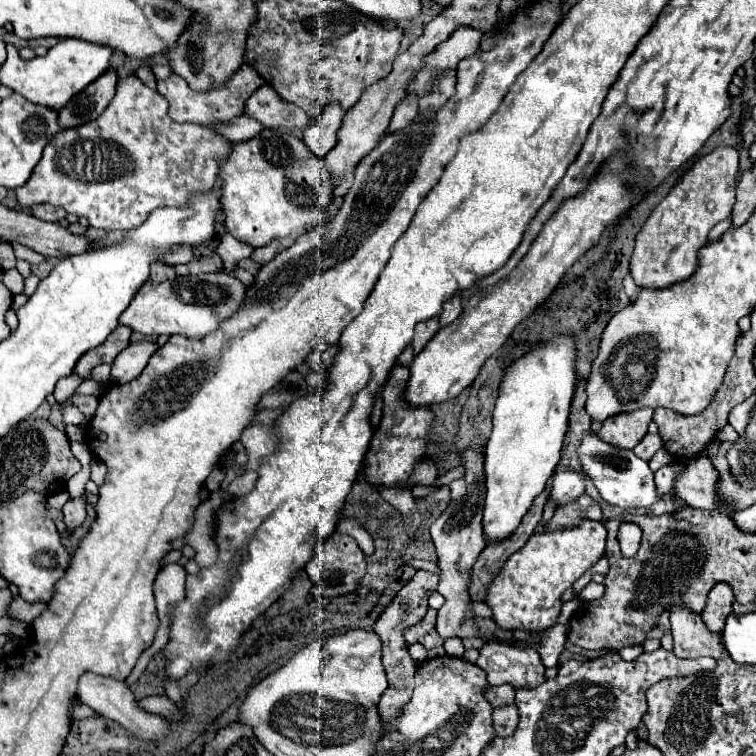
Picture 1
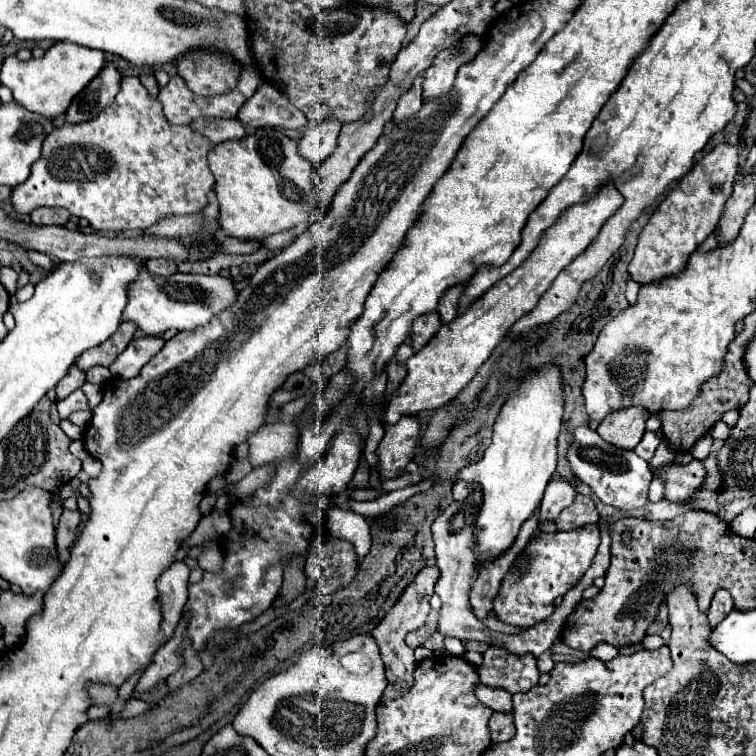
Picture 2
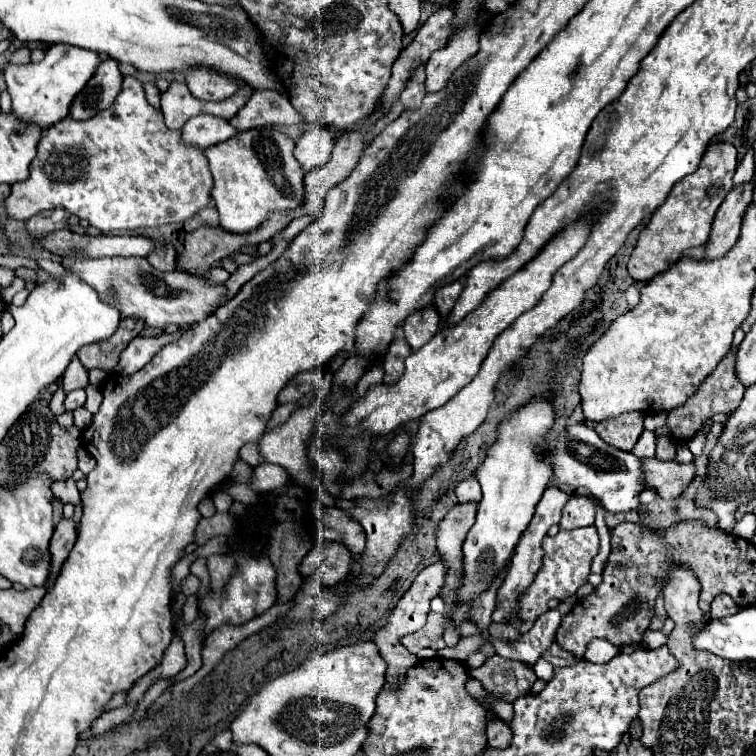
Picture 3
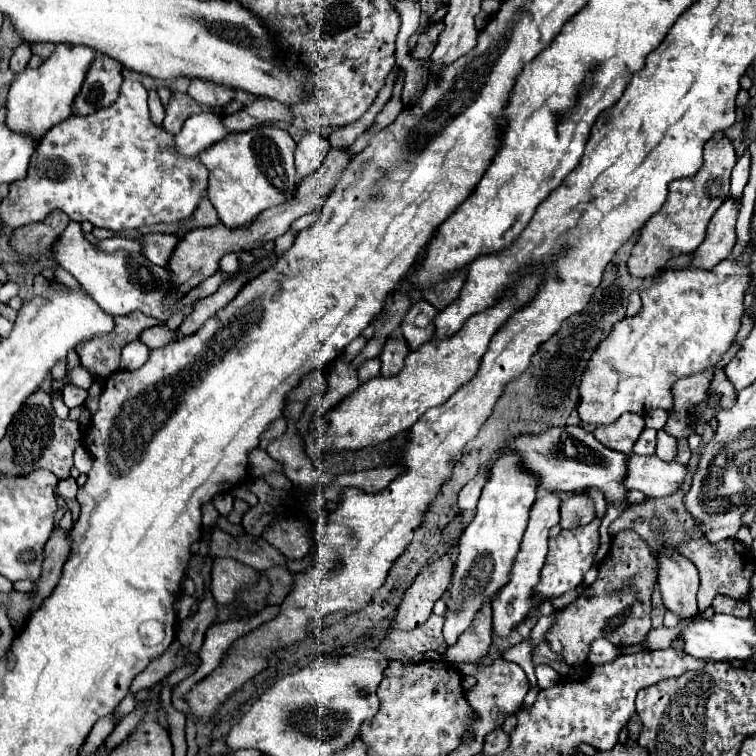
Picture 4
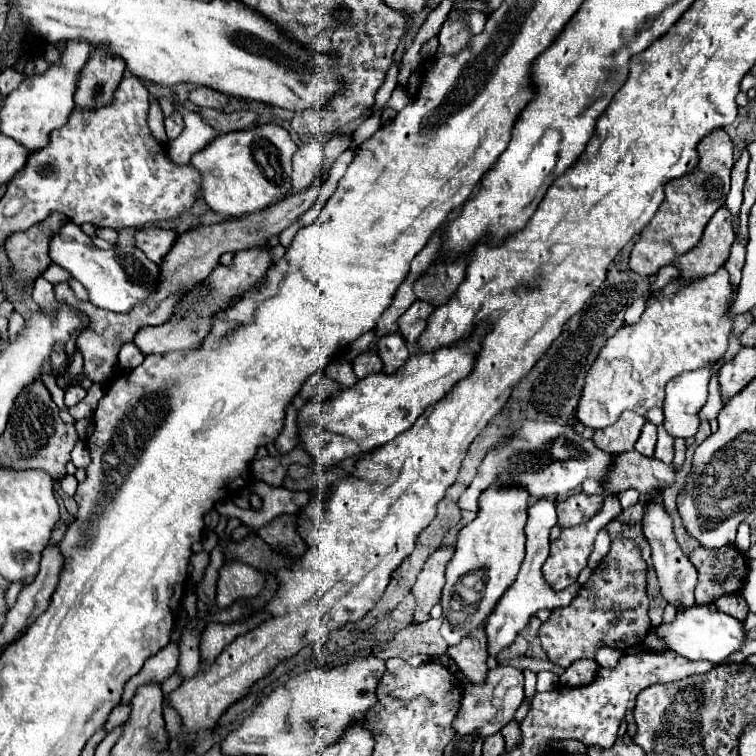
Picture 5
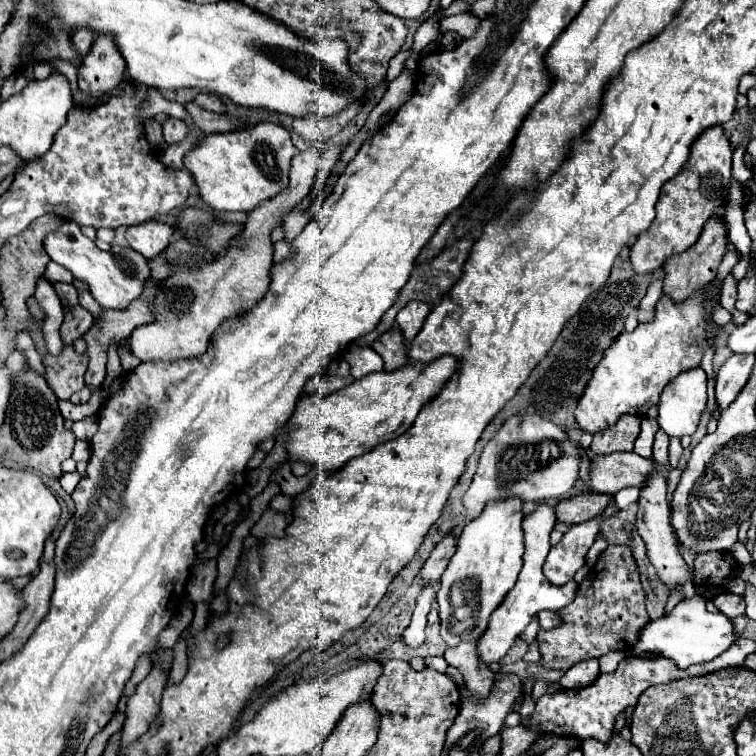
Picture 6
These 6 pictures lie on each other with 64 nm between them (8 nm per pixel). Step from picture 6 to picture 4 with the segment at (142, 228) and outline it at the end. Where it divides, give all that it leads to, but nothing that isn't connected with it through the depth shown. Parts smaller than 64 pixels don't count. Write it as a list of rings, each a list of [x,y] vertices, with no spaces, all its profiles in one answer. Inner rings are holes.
[[[146,234],[142,240],[144,240],[144,256],[152,264],[166,268],[178,240],[170,234]]]

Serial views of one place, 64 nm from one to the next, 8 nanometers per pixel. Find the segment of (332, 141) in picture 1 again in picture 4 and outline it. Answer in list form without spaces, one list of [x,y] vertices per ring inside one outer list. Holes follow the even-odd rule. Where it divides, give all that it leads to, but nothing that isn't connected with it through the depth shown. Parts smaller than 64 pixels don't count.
[[[310,130],[296,146],[294,158],[296,158],[296,170],[298,170],[298,180],[304,176],[312,174],[314,170],[320,168],[324,158],[330,152],[330,140],[322,136],[318,130]]]

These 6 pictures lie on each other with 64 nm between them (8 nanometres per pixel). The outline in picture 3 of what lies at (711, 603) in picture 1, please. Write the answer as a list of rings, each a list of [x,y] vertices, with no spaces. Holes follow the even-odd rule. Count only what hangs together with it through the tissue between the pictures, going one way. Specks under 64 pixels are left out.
[[[718,594],[714,600],[712,600],[712,608],[710,608],[710,620],[716,620],[716,618],[724,618],[732,612],[738,612],[740,608],[736,606],[736,602],[728,596],[728,594]]]

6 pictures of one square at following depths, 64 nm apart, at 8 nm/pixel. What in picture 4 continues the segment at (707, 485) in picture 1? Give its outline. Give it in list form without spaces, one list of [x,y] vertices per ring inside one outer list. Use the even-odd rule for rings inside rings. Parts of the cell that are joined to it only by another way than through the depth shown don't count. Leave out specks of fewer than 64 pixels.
[[[636,456],[628,460],[628,490],[640,490],[646,498],[664,498],[674,494],[684,478],[688,476],[688,466],[678,462],[664,462],[658,456]]]

